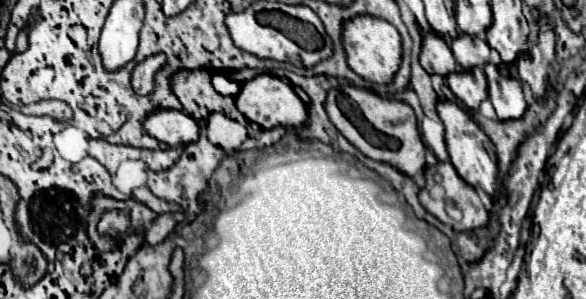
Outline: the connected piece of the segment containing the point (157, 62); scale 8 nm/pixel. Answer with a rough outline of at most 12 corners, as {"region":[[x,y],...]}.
{"region":[[151,55],[133,69],[131,87],[137,95],[155,89],[155,75],[167,63]]}

